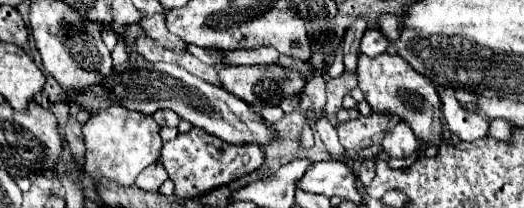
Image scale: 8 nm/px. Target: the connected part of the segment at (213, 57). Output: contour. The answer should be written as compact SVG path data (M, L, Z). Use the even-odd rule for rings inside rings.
M187 44L187 52L193 54L193 56L197 56L201 62L205 62L205 64L209 64L209 66L213 66L213 64L219 66L221 60L223 60L223 52L211 50L211 48L199 48L199 46L195 46L195 44Z

